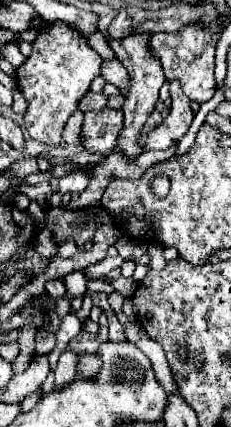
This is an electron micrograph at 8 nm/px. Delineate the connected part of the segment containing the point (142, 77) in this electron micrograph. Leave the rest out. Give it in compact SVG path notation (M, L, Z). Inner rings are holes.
M131 34L127 38L113 39L109 42L109 46L113 48L117 60L125 66L125 70L129 72L131 76L131 90L125 98L125 104L123 104L123 114L125 114L125 122L123 122L123 130L117 138L117 150L129 158L129 162L133 162L143 150L139 146L139 138L141 138L141 128L145 126L145 120L147 116L155 110L155 102L159 100L159 88L161 84L165 82L165 76L163 76L163 68L159 64L157 58L153 58L149 54L149 48L147 48L147 42L149 42L149 34Z

